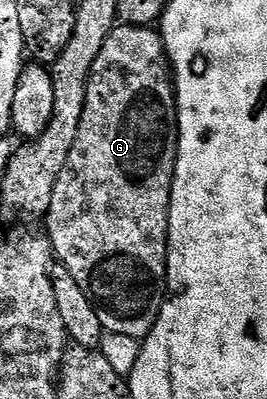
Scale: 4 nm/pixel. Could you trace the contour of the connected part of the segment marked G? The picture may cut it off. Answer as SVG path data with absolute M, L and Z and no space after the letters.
M120 23L111 31L101 46L101 54L97 54L97 62L93 62L93 70L89 74L87 93L85 94L85 110L81 114L81 130L77 130L77 142L73 142L73 150L69 150L69 158L65 162L65 170L61 170L61 178L57 178L57 186L53 186L53 202L49 202L49 210L45 217L45 233L51 240L52 250L58 263L73 274L77 286L85 290L85 294L93 302L97 310L97 318L101 318L104 330L113 334L125 334L136 338L146 338L155 329L163 301L167 299L167 223L171 209L171 187L175 181L175 163L179 153L179 125L175 107L175 82L171 74L171 66L167 59L167 51L163 45L163 37L154 27L137 24Z

